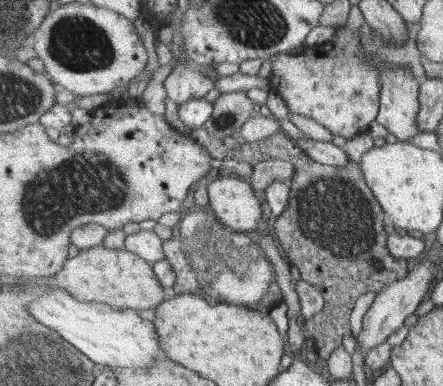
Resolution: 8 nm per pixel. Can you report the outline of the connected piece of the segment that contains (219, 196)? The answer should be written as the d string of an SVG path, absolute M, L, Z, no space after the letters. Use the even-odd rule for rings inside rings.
M222 173L208 190L210 206L223 223L245 234L257 229L263 208L243 176Z

